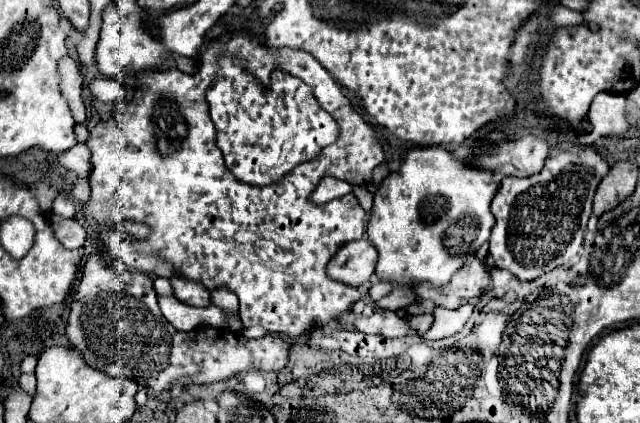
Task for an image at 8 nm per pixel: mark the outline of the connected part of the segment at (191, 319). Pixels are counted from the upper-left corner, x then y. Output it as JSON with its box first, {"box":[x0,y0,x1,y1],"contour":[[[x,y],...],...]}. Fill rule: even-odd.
{"box":[158,295,228,331],"contour":[[[158,295],[158,305],[160,305],[160,311],[166,317],[166,321],[180,331],[192,331],[200,325],[208,325],[208,327],[216,327],[216,329],[228,327],[228,315],[216,305],[188,307],[184,303],[180,303],[174,295],[170,295],[170,297]]]}

